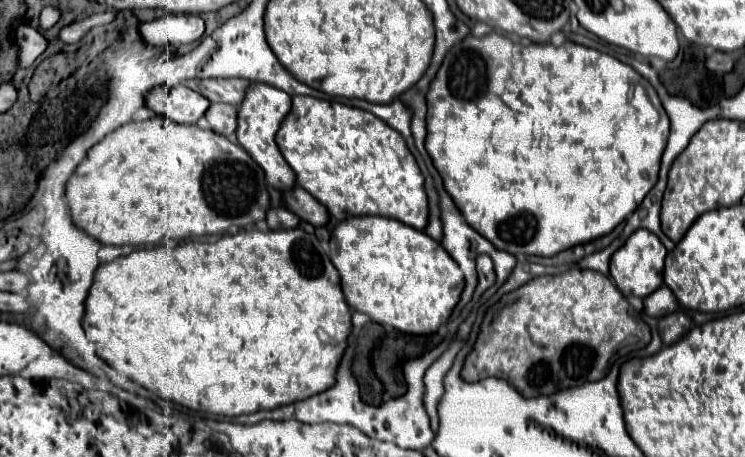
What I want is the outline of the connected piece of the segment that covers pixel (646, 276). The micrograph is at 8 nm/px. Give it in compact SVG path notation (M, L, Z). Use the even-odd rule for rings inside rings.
M639 229L613 255L613 259L611 259L611 277L613 277L615 285L621 289L621 293L625 297L635 295L635 297L645 299L645 297L649 297L663 283L665 255L667 255L667 249L659 241L659 237L651 235L651 231L647 231L647 229Z

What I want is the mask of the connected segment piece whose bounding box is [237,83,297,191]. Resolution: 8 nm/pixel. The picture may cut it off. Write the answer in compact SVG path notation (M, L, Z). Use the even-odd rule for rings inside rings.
M255 83L255 87L251 87L251 91L247 93L247 99L239 107L239 123L241 123L237 127L239 145L263 167L267 183L279 191L291 191L297 185L295 171L289 167L289 163L285 161L285 157L281 155L275 143L275 135L283 119L287 117L289 109L291 109L291 97L285 91L279 91L277 87L263 85L263 83Z

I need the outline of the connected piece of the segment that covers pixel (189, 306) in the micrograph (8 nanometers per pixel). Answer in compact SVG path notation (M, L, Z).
M281 229L281 231L241 231L237 235L221 237L215 243L185 243L177 247L155 247L155 249L139 249L127 257L119 257L111 263L103 263L97 273L95 281L89 289L89 297L85 303L85 317L83 329L91 339L95 351L101 359L111 363L117 371L125 373L135 383L143 385L145 389L157 393L163 399L175 401L193 411L205 411L213 415L227 415L237 417L243 413L255 413L261 409L275 409L281 405L289 405L295 401L303 401L307 397L319 395L335 385L335 371L339 361L349 345L351 333L351 309L345 301L341 289L341 277L327 255L327 269L325 269L325 249L321 247L315 235L305 233L303 229Z

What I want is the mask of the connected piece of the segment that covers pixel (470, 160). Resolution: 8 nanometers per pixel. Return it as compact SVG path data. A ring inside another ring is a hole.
M489 33L491 37L473 37L469 35L465 41L457 43L443 59L443 65L437 77L431 83L427 105L431 115L427 115L427 151L443 177L447 193L455 199L455 205L463 211L467 223L475 227L485 239L489 239L495 247L511 253L511 255L539 255L553 257L565 249L575 245L589 243L611 233L621 221L625 221L645 199L645 195L655 187L659 179L661 155L667 147L669 139L669 117L661 105L661 99L653 85L639 75L633 67L621 63L619 59L599 53L597 49L589 49L577 45L573 41L565 41L561 47L553 47L551 43L531 43L519 45L509 37L499 33Z

